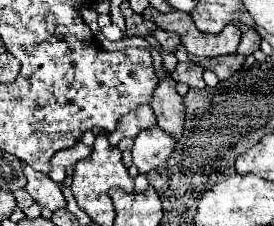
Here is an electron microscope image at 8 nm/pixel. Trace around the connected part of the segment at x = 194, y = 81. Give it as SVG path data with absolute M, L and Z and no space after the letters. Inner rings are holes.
M178 46L174 50L174 56L178 58L178 64L176 64L176 70L172 72L172 78L176 82L186 82L190 88L204 88L206 82L202 80L202 72L204 68L200 64L194 64L188 54L186 54L186 48L184 46Z

